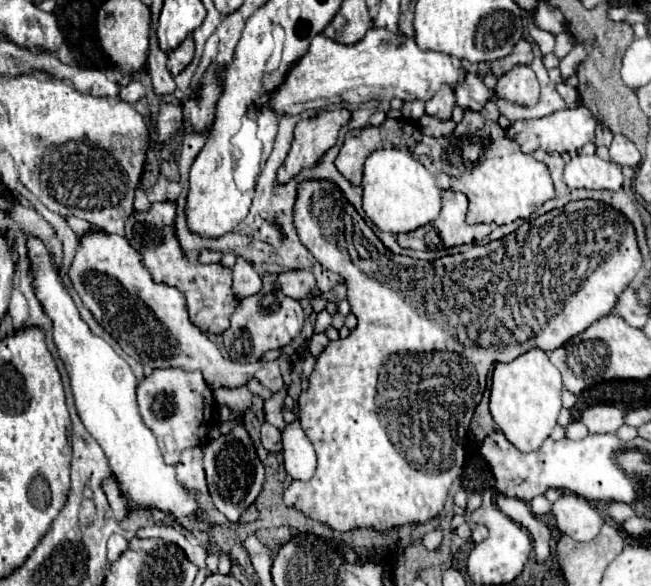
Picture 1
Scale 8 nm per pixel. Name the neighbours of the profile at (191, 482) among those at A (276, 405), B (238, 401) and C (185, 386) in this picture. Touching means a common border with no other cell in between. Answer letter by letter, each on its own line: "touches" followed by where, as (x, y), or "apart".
A: apart
B: apart
C: touches (186, 448)

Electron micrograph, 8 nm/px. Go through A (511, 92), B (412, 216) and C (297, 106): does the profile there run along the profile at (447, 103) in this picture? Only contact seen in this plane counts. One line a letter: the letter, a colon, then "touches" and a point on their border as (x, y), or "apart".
A: apart
B: apart
C: touches (438, 90)

